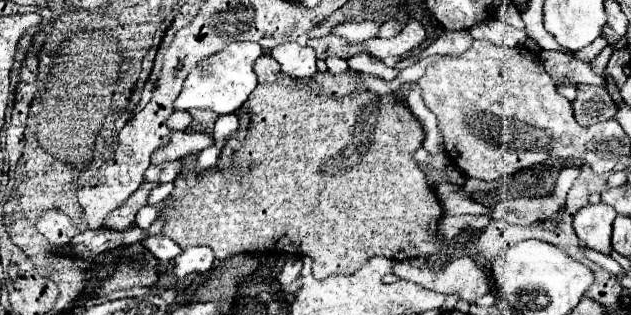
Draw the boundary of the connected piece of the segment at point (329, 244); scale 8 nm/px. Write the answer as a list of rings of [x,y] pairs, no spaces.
[[[261,55],[257,59],[257,87],[253,95],[241,105],[241,109],[235,111],[239,119],[239,129],[233,133],[225,145],[221,147],[219,159],[213,167],[197,171],[197,153],[189,153],[183,157],[183,167],[177,179],[173,181],[173,191],[169,195],[171,203],[167,203],[161,211],[159,217],[165,219],[165,225],[161,233],[169,239],[173,239],[181,249],[193,247],[193,245],[207,245],[213,249],[217,259],[227,259],[237,253],[257,253],[257,251],[285,251],[285,253],[297,253],[297,255],[307,255],[313,259],[313,277],[315,279],[325,279],[331,275],[353,275],[359,271],[371,257],[387,257],[387,259],[409,259],[409,257],[431,257],[437,255],[441,249],[441,241],[437,237],[437,225],[443,215],[441,203],[435,197],[433,189],[427,185],[425,171],[419,167],[419,163],[413,159],[413,153],[423,145],[425,131],[417,115],[409,109],[409,105],[397,101],[393,95],[379,97],[371,91],[361,89],[361,83],[355,73],[345,71],[339,75],[333,75],[329,71],[317,71],[311,79],[291,79],[289,75],[281,73],[279,63],[271,55]]]

